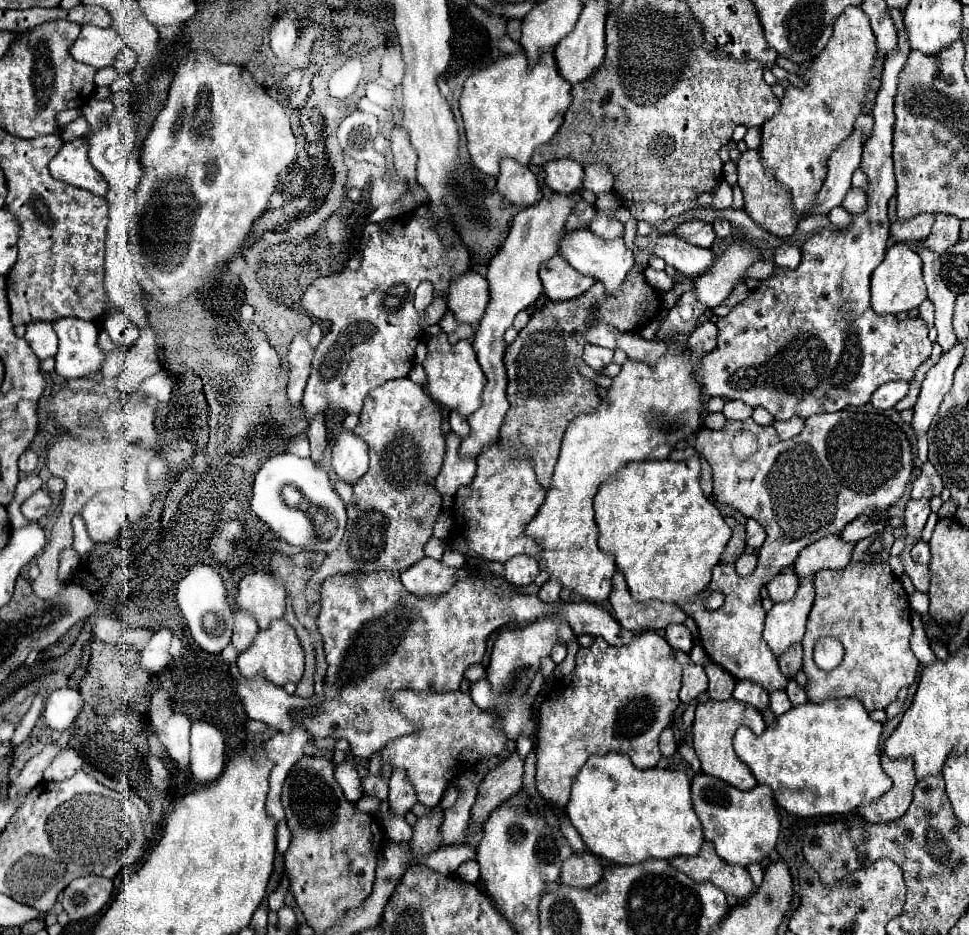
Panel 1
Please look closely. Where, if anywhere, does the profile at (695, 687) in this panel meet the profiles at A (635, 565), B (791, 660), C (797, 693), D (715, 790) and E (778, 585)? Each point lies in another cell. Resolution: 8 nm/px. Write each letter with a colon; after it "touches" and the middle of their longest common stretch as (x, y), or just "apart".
A: apart
B: apart
C: apart
D: apart
E: apart

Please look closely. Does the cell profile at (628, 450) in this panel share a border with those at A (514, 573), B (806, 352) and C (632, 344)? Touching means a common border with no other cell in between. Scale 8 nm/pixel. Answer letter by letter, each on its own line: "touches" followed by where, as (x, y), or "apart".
A: touches (538, 563)
B: touches (698, 383)
C: touches (651, 362)

